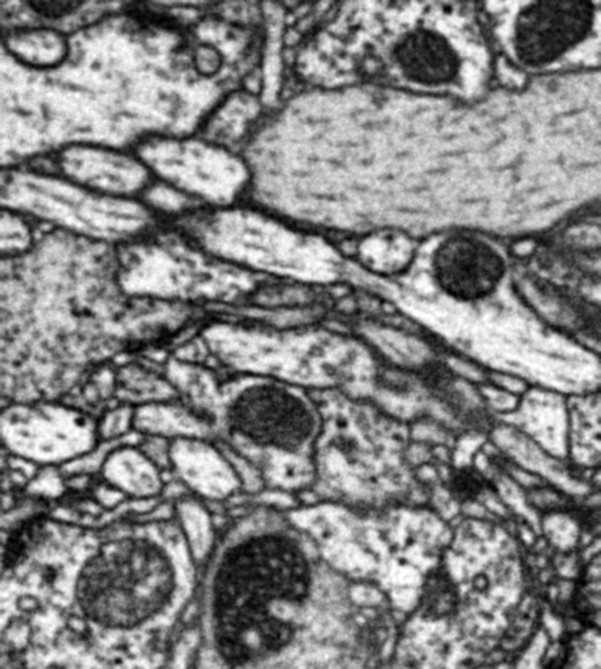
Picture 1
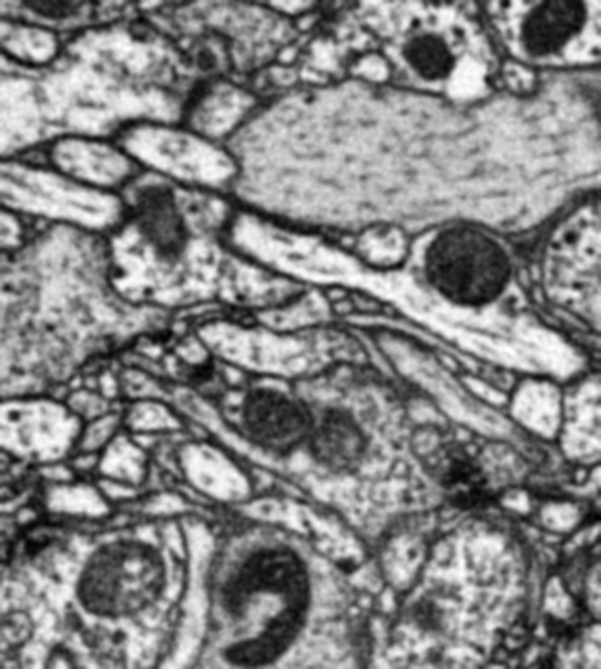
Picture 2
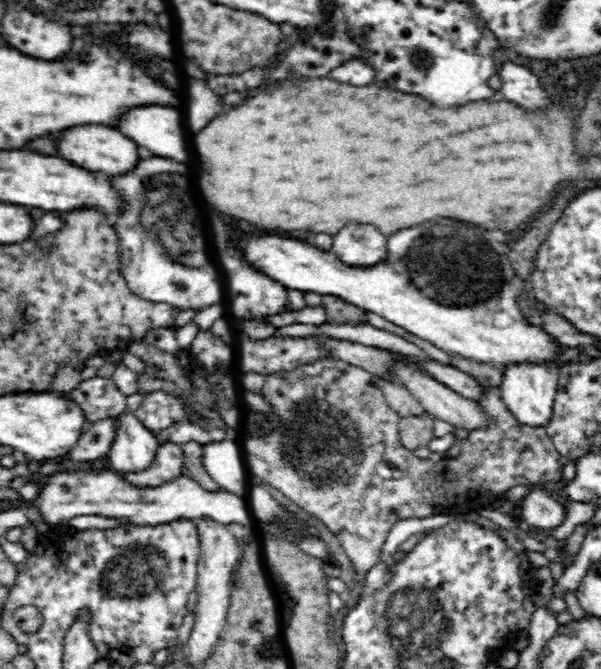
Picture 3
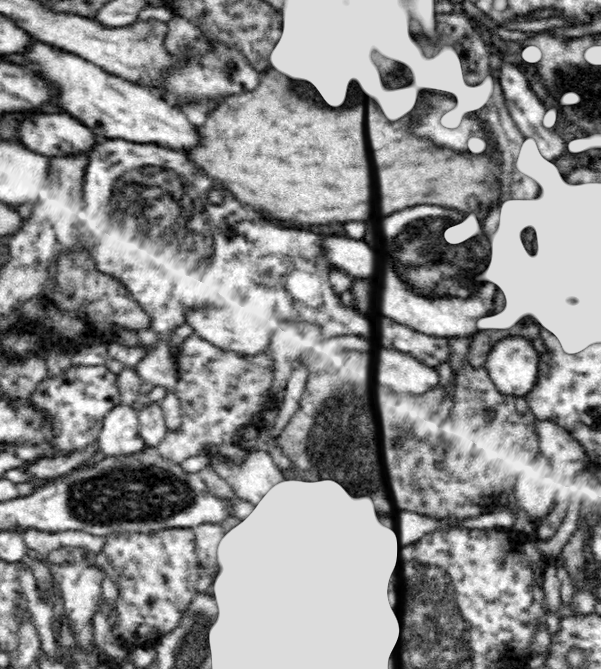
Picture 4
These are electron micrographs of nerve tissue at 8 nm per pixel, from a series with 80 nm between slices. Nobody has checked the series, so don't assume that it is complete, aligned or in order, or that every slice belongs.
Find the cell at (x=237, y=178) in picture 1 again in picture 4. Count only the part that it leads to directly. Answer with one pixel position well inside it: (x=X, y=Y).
(x=112, y=108)

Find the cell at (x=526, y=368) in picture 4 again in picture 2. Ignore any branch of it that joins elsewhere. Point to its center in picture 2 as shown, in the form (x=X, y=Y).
(x=537, y=404)

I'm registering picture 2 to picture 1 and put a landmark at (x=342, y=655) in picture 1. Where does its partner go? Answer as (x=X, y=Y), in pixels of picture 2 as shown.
(x=342, y=655)

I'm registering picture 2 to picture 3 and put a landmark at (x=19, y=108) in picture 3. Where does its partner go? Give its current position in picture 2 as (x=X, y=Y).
(x=2, y=111)

